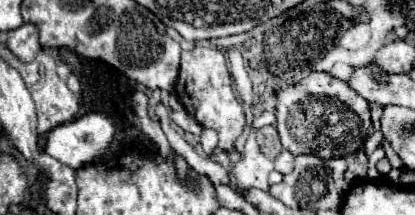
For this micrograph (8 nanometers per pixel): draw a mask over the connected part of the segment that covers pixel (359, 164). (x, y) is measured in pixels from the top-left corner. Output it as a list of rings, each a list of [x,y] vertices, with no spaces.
[[[362,149],[348,156],[348,170],[346,170],[346,182],[352,184],[356,180],[365,180],[368,170],[368,156]]]

